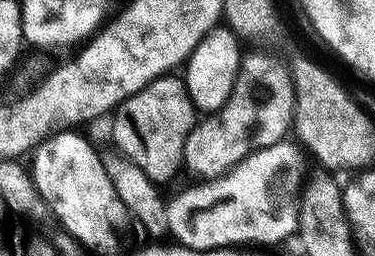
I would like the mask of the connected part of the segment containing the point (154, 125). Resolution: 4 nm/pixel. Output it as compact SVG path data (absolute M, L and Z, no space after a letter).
M178 75L157 77L136 95L124 99L113 110L114 141L119 153L135 161L155 183L170 181L183 168L186 140L196 124L196 110L186 90L185 80Z

